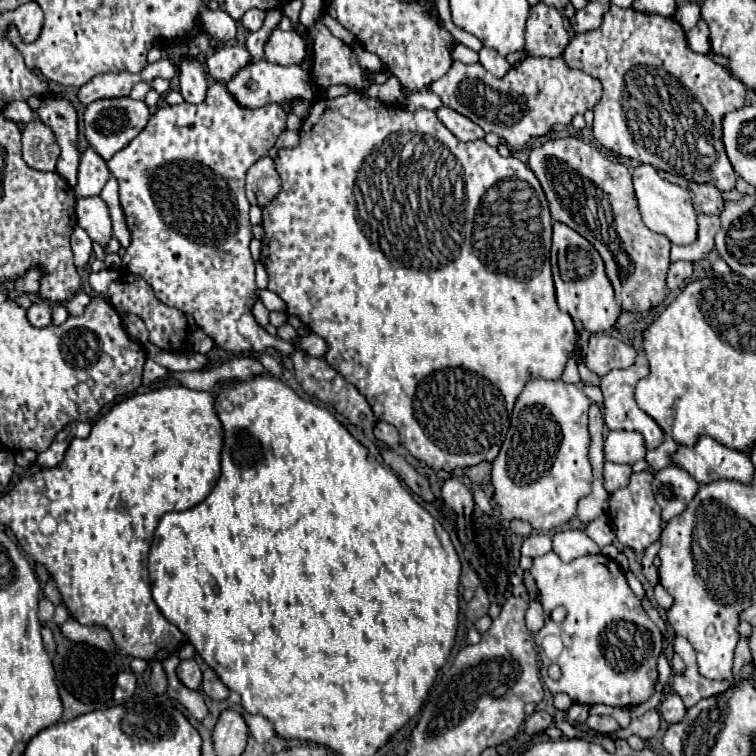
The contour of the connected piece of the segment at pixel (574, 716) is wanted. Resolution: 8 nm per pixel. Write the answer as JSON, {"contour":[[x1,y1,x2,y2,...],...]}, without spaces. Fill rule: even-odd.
{"contour":[[572,704,572,708,568,710,568,720,570,722,578,722,578,724,582,724,588,716,590,716,590,708,586,706,586,704]]}

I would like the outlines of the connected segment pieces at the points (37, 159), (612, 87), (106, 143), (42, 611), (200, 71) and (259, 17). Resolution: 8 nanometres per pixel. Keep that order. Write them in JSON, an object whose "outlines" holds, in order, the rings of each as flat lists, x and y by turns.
{"outlines":[[[32,120,22,130,22,144,22,156,30,168,40,172,56,172,60,148,50,128,46,128,40,120]],[[610,4,600,28,574,36,562,58,570,68,584,70,604,86,602,100,594,106,594,138,602,146,632,158,634,144,638,162,654,164,654,168,692,182,710,182,722,192,736,186,736,172,722,144,722,116,744,106,746,88,708,54,692,52,686,44,684,30,676,20]],[[102,98,94,100,92,104,86,106,84,112,84,134,90,142,90,146,104,158,110,160,116,152,126,148,136,134,148,124,150,120,150,110,146,102,142,100,132,100,132,98]],[[42,598,42,600,40,600,40,606,38,606,38,618,40,618,42,626,46,626,46,624,52,620,52,616,54,616,54,606,52,606,52,602,46,600,46,598]],[[184,60,180,64,180,92,188,104,202,104,206,100,206,72,196,60]],[[252,8,252,10,248,10,248,12,242,16,242,24,244,24,250,32,254,32,254,30,260,30,260,28,262,28,264,18,266,18,266,12,262,12,262,10,258,10,258,8]]]}

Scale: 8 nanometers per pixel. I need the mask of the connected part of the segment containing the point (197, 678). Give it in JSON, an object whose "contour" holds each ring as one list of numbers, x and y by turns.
{"contour":[[190,658,190,660,182,660,176,672,178,672,180,682,182,682,186,688,190,688,190,690,198,690,198,688,200,688,203,673,200,666,196,664,196,660,192,660,192,658]]}

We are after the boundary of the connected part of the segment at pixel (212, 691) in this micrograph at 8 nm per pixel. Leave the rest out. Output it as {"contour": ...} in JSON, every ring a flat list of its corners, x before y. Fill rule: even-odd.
{"contour":[[212,668,204,670,202,688,212,700,226,700,228,698,228,688,222,684,222,680,218,680,218,676,216,676,216,672]]}

